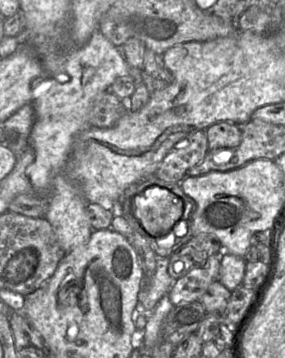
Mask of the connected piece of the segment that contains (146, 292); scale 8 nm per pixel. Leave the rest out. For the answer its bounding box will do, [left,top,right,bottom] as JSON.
[138,256,177,310]

